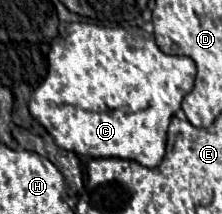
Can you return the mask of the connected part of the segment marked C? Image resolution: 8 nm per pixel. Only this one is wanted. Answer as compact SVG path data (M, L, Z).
M71 23L67 27L67 31L59 37L55 37L55 41L51 43L51 51L49 51L49 71L45 81L33 91L31 101L29 101L29 111L31 115L53 135L55 143L67 151L73 151L77 155L85 155L85 157L117 157L117 159L133 159L143 167L157 167L165 155L165 143L167 143L167 127L171 117L181 109L181 101L187 93L191 93L193 83L195 83L196 66L189 57L175 57L175 55L165 55L159 51L159 47L155 45L153 37L147 35L147 31L139 29L139 27L99 27L99 25L89 25L89 23Z

